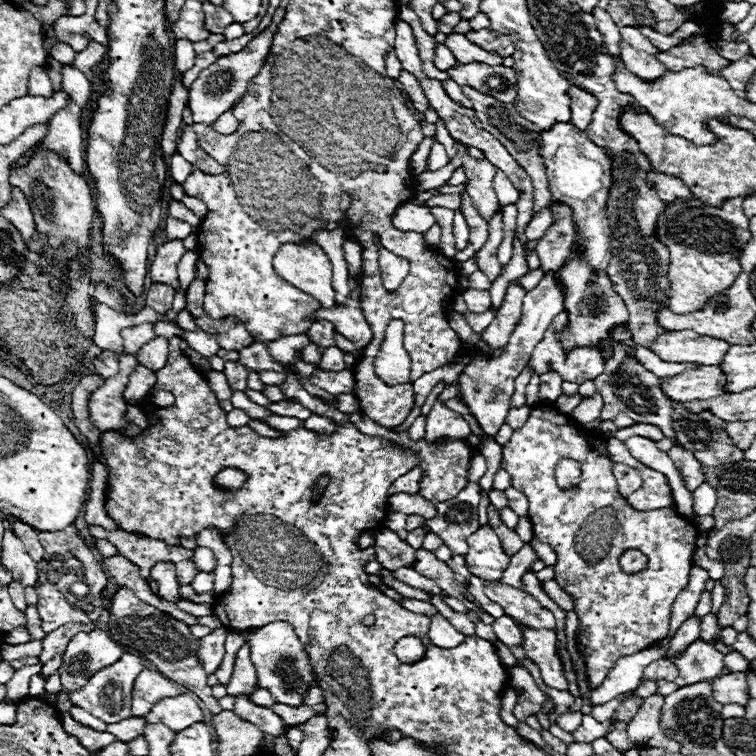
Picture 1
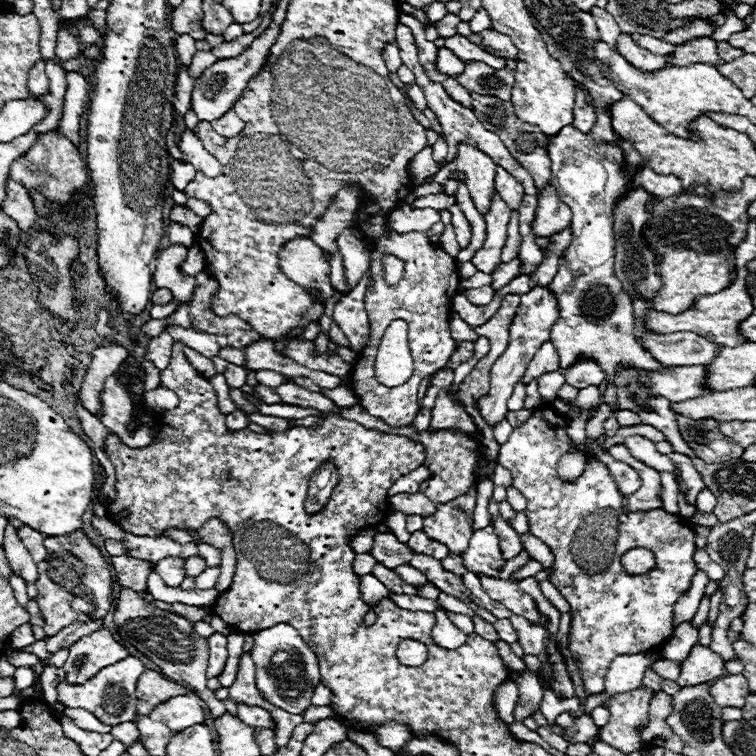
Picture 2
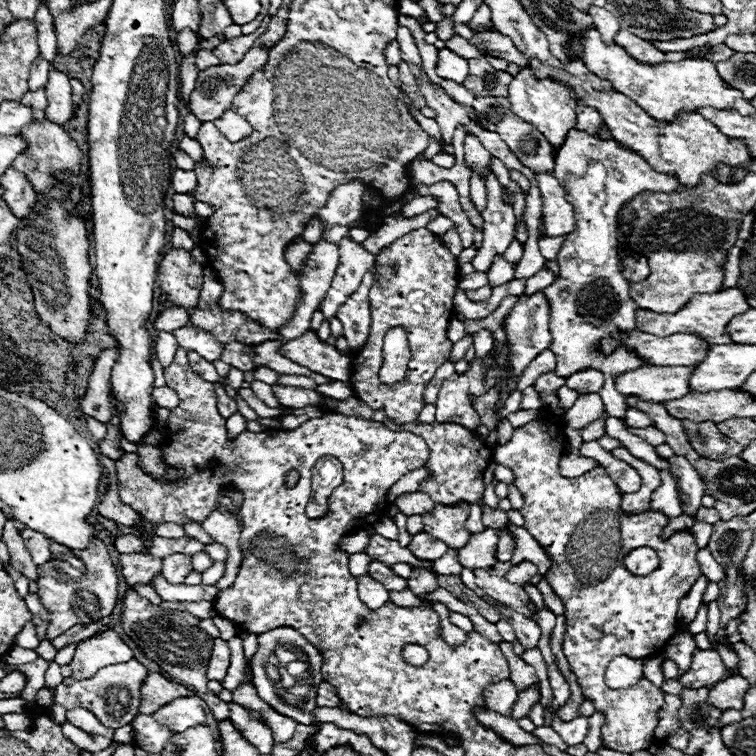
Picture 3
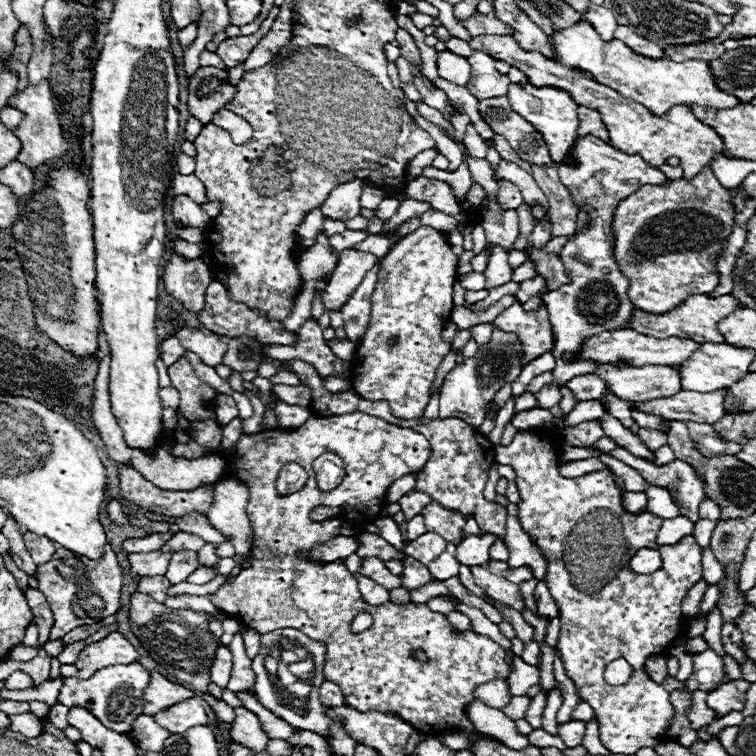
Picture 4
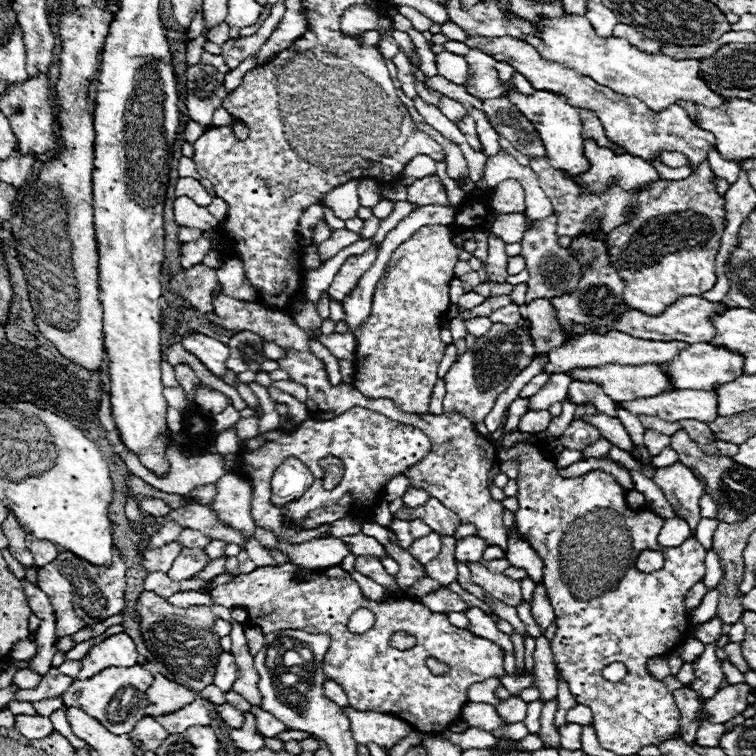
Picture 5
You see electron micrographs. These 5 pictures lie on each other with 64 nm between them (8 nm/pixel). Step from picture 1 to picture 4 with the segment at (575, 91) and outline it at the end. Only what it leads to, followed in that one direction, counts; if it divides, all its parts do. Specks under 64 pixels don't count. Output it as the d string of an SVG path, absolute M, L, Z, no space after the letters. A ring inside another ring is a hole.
M578 106L578 134L592 134L604 142L608 142L608 130L606 126L602 124L602 118L596 110L592 108L586 108L586 106Z

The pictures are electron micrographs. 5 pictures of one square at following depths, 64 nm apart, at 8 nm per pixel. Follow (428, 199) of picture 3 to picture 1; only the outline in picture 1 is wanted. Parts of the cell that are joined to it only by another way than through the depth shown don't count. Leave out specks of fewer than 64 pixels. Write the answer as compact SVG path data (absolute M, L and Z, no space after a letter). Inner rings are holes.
M440 194L440 196L430 198L426 202L426 206L444 206L444 208L452 208L452 210L458 210L460 204L462 204L460 194L448 194L448 196L446 194Z

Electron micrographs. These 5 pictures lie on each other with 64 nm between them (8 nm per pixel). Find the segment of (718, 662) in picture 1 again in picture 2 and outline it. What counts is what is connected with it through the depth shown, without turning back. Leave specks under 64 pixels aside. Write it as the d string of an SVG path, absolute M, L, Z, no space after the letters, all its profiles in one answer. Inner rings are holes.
M692 646L688 658L680 664L680 686L696 686L704 682L714 682L724 674L724 660L720 654L712 652L708 646Z

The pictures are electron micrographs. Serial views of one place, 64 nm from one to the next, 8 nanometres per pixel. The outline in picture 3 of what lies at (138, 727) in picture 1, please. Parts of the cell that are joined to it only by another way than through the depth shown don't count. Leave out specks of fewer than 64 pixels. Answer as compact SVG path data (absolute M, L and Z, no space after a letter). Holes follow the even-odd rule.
M130 724L122 726L122 728L116 728L114 730L114 736L118 742L124 742L124 744L134 744L134 730Z

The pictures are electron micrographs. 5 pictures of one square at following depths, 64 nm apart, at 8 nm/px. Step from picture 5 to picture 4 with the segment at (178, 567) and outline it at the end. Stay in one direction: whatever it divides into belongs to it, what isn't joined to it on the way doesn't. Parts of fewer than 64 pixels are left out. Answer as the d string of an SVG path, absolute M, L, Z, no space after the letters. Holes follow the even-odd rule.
M172 554L168 570L166 570L166 578L168 582L184 582L194 570L198 568L198 554Z

